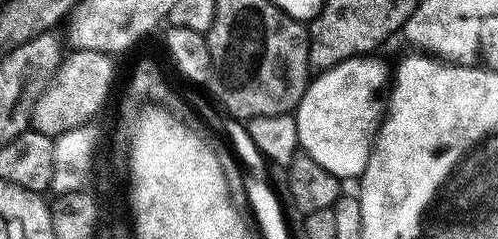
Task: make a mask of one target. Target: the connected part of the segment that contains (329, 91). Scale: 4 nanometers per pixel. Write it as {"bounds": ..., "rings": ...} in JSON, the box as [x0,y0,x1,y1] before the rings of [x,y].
{"bounds":[296,54,388,181],"rings":[[[373,54],[346,59],[340,65],[329,67],[327,71],[315,74],[311,78],[306,91],[302,95],[296,108],[298,121],[298,146],[314,161],[320,161],[328,173],[338,176],[339,180],[346,181],[361,176],[362,170],[370,160],[370,153],[379,131],[379,124],[384,119],[384,93],[386,83],[388,87],[388,71],[380,60],[374,59]]]}

